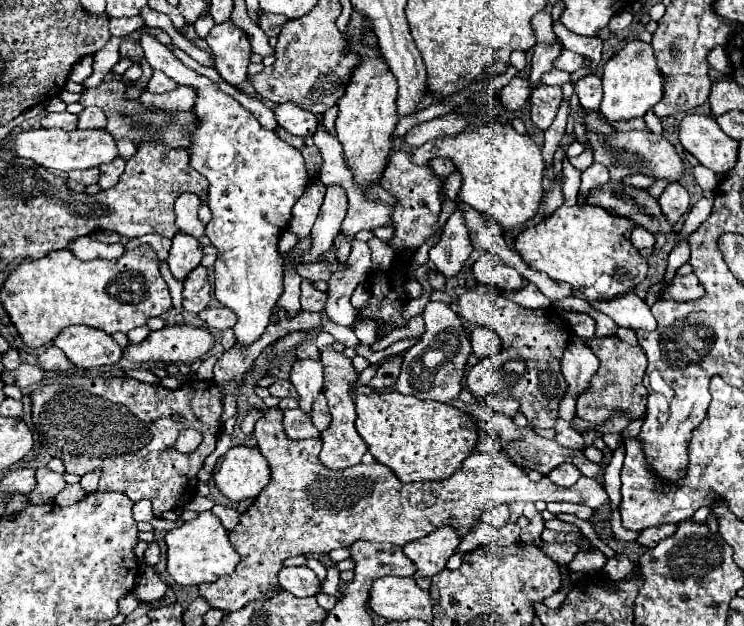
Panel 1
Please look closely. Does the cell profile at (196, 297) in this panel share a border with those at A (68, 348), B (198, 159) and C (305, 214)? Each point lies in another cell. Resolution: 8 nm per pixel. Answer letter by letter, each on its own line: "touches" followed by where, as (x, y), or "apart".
A: apart
B: touches (211, 283)
C: apart

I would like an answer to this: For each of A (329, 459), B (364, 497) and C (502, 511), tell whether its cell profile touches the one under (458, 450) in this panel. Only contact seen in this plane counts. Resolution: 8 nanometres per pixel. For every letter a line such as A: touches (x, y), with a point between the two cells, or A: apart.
A: touches (355, 426)
B: touches (420, 480)
C: apart

